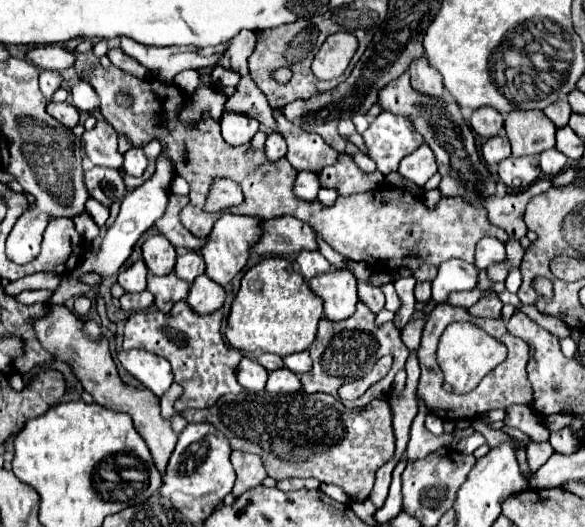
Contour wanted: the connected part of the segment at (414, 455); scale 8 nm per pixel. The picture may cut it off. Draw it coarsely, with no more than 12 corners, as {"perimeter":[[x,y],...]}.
{"perimeter":[[417,396],[418,413],[406,447],[408,463],[448,447],[452,435],[432,435],[424,427],[428,410]]}

